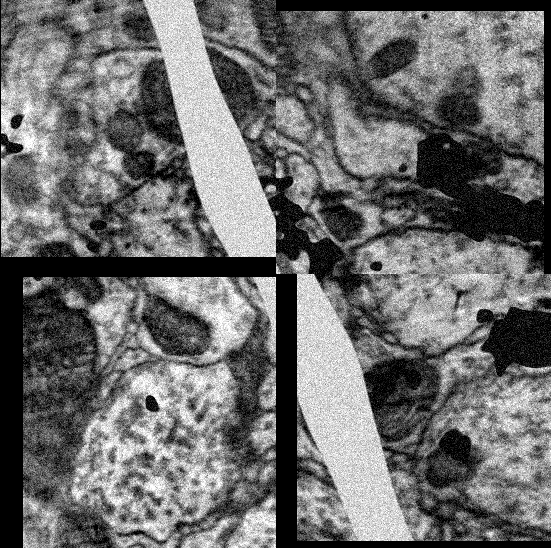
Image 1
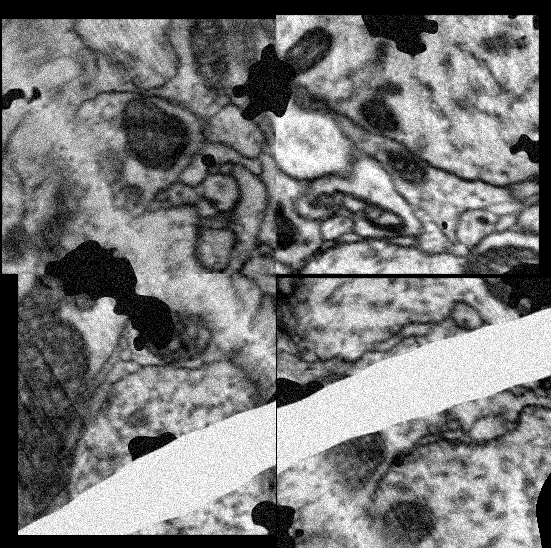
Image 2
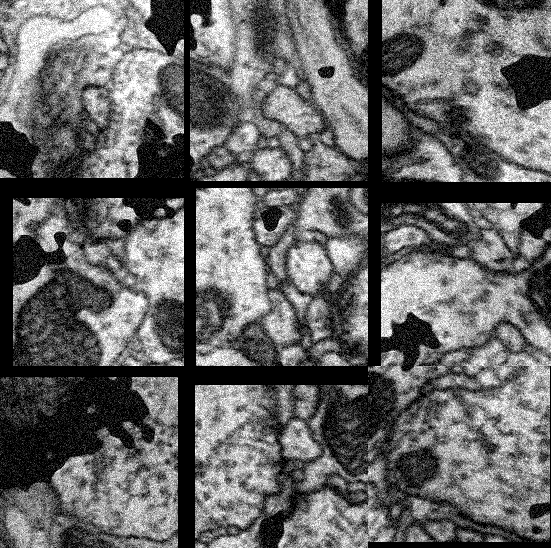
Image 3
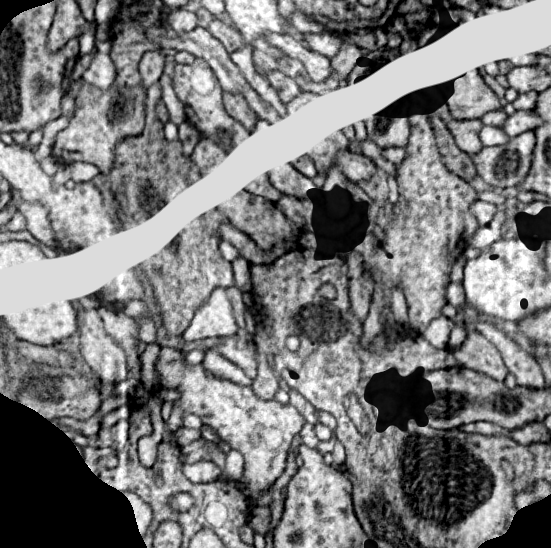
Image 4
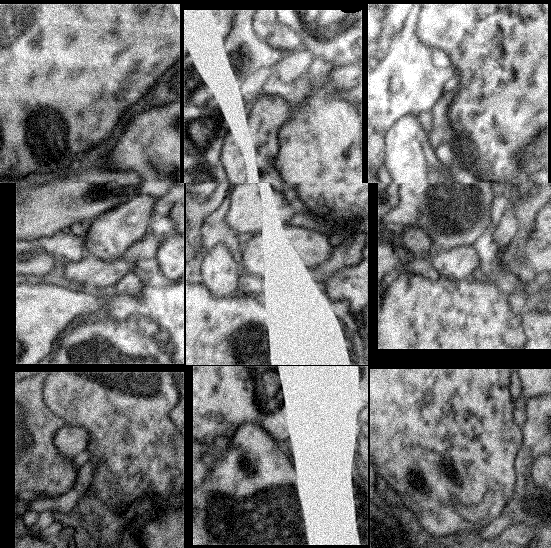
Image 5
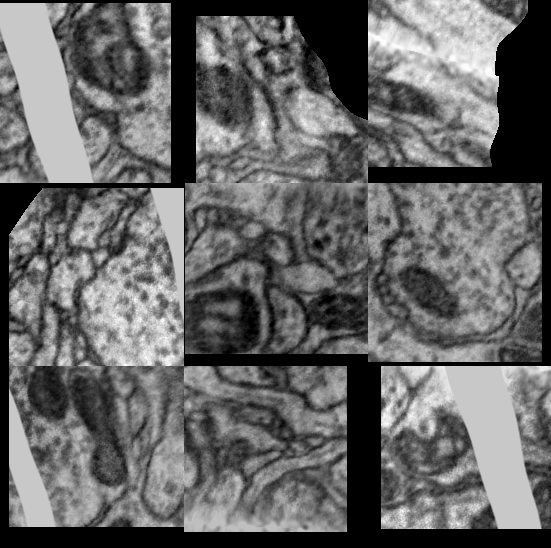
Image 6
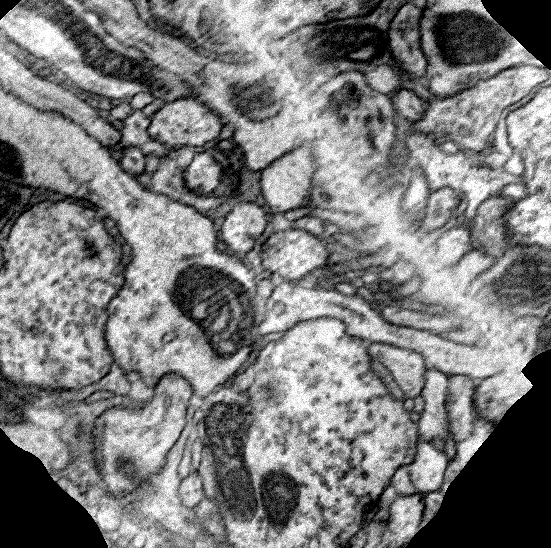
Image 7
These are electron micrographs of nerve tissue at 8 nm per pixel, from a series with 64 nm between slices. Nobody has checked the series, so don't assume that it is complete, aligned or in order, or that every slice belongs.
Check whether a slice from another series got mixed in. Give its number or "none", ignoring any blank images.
4

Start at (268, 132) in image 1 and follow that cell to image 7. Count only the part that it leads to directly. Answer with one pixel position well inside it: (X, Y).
(204, 176)

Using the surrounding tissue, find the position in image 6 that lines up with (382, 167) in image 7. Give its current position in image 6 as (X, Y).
(308, 186)

